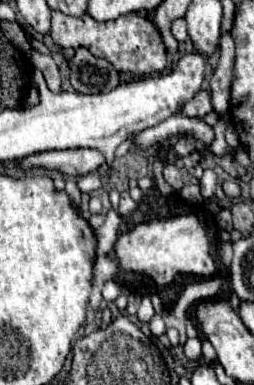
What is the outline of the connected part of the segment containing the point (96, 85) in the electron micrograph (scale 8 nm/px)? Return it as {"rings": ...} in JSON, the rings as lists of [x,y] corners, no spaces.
{"rings":[[[77,48],[69,60],[71,86],[81,94],[109,92],[119,86],[119,72],[103,58],[95,58],[87,48]]]}

